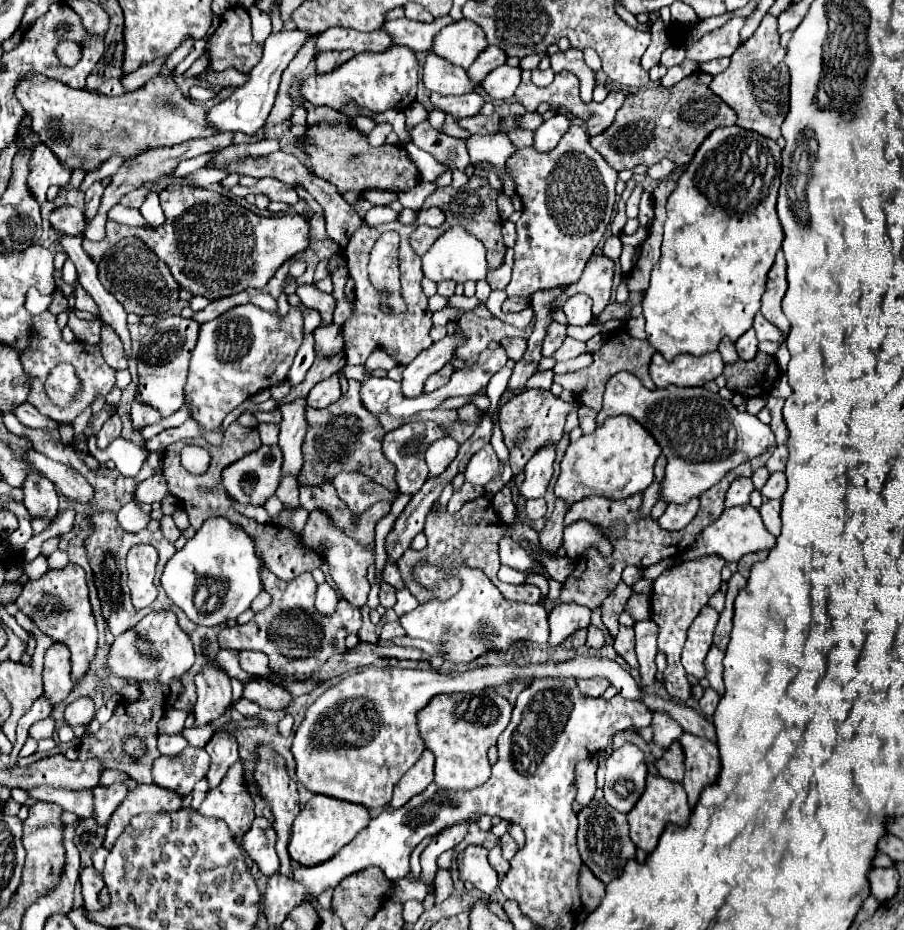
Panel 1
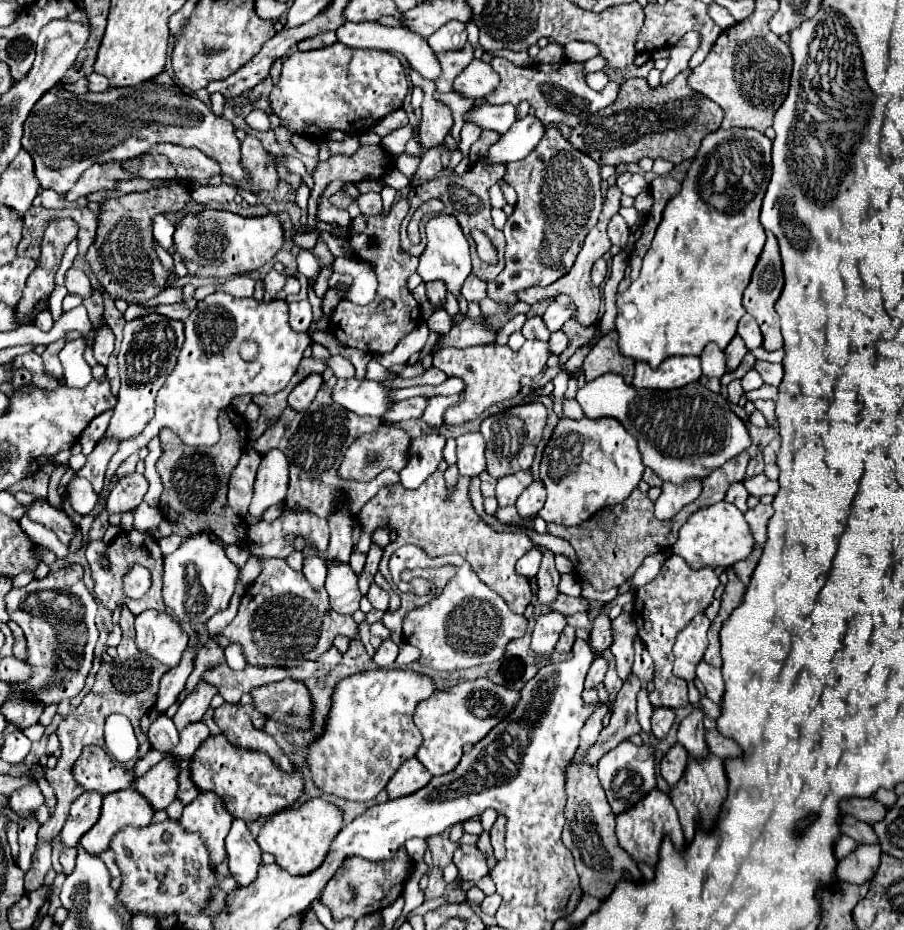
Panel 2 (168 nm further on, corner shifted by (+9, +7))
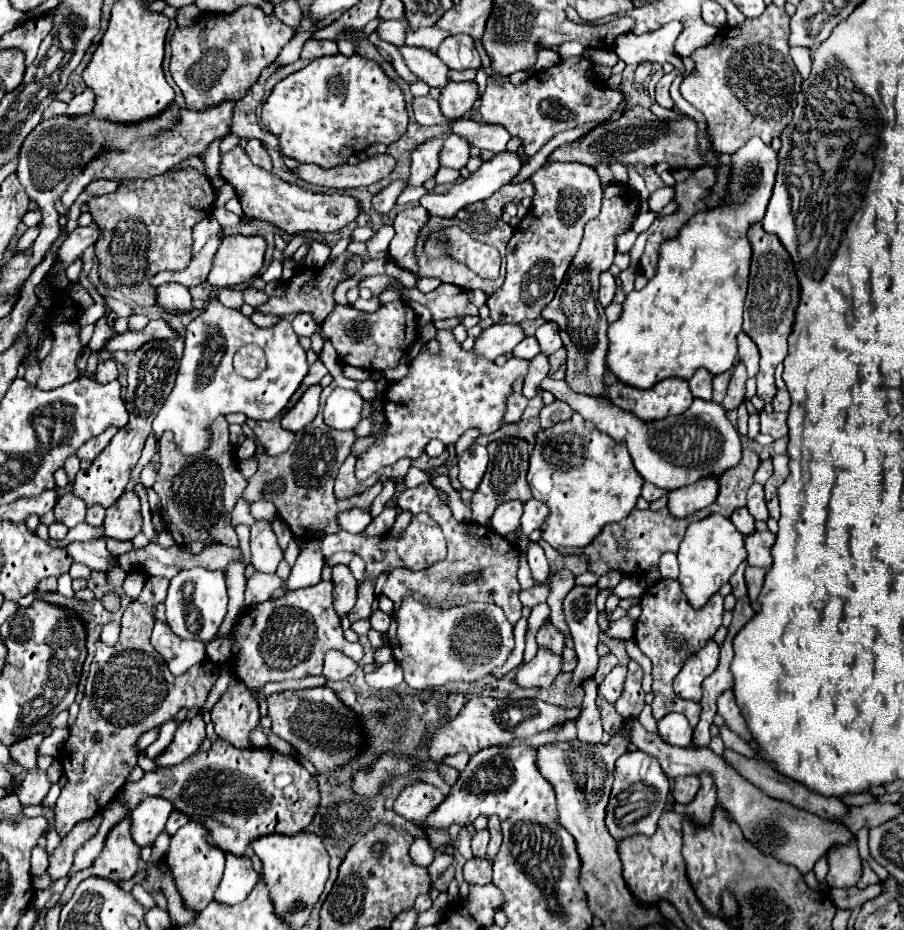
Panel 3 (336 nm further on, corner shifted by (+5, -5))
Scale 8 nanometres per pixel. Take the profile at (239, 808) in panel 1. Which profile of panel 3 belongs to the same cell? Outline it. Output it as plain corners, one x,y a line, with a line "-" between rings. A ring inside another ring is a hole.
188,822
184,828
180,828
170,840
166,862
172,870
172,878
184,908
194,912
200,912
202,908
206,908
212,902
212,892
216,890
216,884
220,884
220,876
224,872
224,852
220,852
218,848
212,848
206,842
204,828
200,828
200,824
196,822

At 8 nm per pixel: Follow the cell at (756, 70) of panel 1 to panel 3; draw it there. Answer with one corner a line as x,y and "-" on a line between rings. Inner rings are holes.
770,4
770,6
766,6
766,10
764,10
762,16
752,18
752,20
744,20
744,24
740,24
740,26
726,26
726,28
722,28
722,30
714,36
714,40
712,40
710,44
706,44
706,46
702,46
702,48
696,48
696,50
690,54
690,58
694,60
694,70
684,76
684,80
682,80
682,84
680,84
680,94
682,94
684,100
688,100
692,106
696,106
696,108
706,116
706,120
708,120
708,134
710,134
710,138
712,138
712,146
714,146
716,152
734,154
734,152
736,152
740,146
744,146
752,136
760,136
766,144
770,144
772,138
780,136
782,130
792,122
792,110
794,110
794,108
792,108
792,100
796,100
798,92
802,90
802,78
800,78
800,74
798,74
798,70
796,70
796,66
794,66
792,58
790,58
790,52
788,52
788,34
790,34
788,22
790,22
790,16
786,14
786,10
784,10
784,8
776,8
774,4

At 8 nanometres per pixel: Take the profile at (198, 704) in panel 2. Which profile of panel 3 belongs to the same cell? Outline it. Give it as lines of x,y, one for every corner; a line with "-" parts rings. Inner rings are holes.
196,714
190,720
184,720
178,726
170,746
154,758
156,766
164,768
164,766
176,766
176,764
184,762
188,756
198,752
204,738
206,738
206,730
204,730
204,720
200,714

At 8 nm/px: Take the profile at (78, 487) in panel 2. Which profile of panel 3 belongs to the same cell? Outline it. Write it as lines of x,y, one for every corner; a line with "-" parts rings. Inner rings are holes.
64,492
58,498
54,506
54,522
74,528
76,524
84,522
84,516
86,516
86,504
78,496
72,496
72,492

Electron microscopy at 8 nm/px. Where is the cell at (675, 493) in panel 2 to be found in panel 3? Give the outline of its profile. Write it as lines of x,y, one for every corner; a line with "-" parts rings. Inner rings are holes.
704,476
690,486
682,486
668,494
668,510
676,518
686,518
710,506
718,496
718,476

